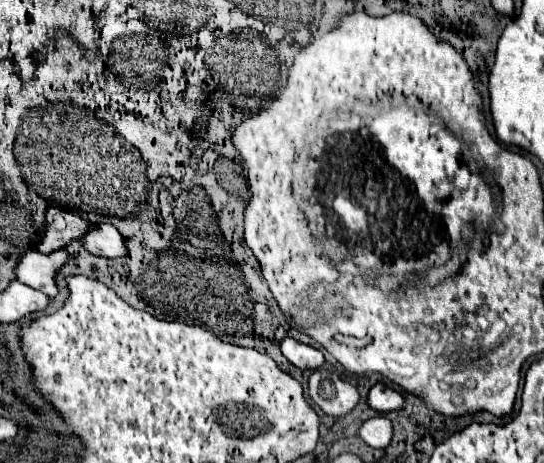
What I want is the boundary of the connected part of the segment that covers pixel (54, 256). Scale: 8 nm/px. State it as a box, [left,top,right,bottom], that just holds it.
[17,249,71,297]

